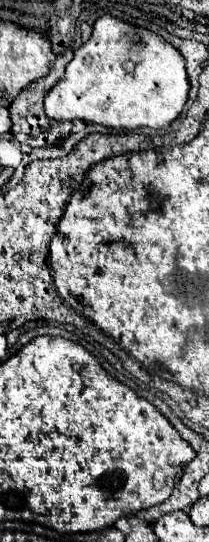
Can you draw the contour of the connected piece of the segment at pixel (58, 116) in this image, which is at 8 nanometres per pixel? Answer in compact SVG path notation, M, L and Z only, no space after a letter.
M100 16L94 24L94 32L86 44L74 52L72 62L66 66L64 76L48 92L44 104L48 118L54 120L84 120L110 128L164 128L176 120L188 100L190 82L184 68L184 58L176 48L148 30L130 26L114 16Z

